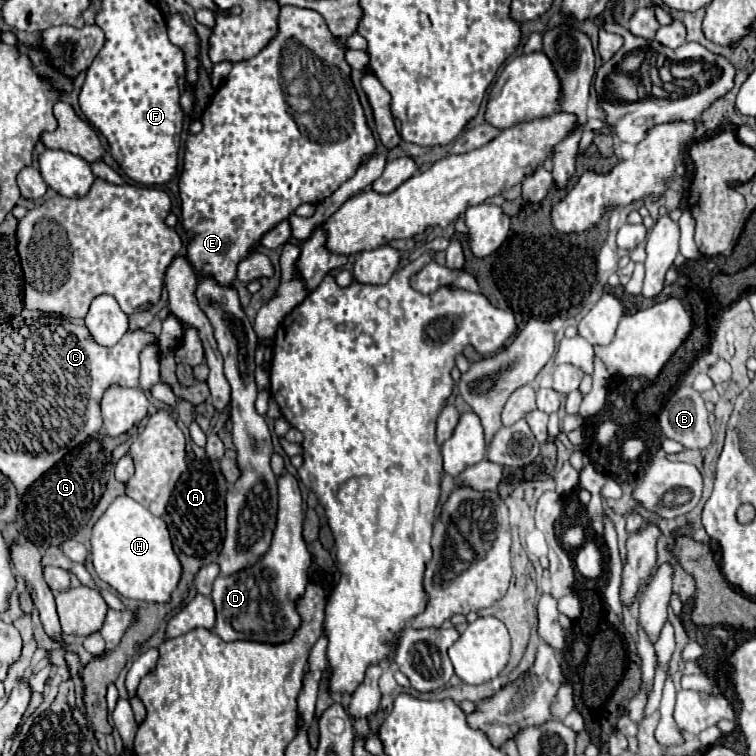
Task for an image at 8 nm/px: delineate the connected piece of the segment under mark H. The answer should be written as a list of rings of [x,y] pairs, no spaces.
[[[125,494],[117,496],[109,504],[105,514],[97,520],[93,528],[93,536],[91,536],[91,560],[93,560],[97,576],[103,582],[115,588],[121,596],[141,600],[141,602],[169,602],[171,592],[177,588],[179,578],[181,578],[181,562],[173,552],[167,524],[161,518],[153,516],[145,506],[141,506],[139,502],[131,500]]]

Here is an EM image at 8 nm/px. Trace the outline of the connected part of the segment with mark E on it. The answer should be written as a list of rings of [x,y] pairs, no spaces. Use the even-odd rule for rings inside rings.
[[[281,6],[277,36],[253,60],[245,60],[245,62],[235,64],[231,74],[227,76],[227,82],[215,92],[211,104],[201,114],[203,130],[199,134],[187,138],[185,164],[183,164],[183,172],[179,176],[179,196],[181,196],[181,208],[183,208],[183,224],[181,226],[189,236],[187,258],[189,258],[191,266],[199,278],[213,278],[219,286],[233,288],[237,282],[235,272],[237,272],[239,262],[249,258],[257,250],[261,238],[269,230],[273,230],[279,222],[287,220],[299,204],[319,204],[325,198],[329,198],[343,182],[353,178],[357,168],[375,152],[375,138],[373,138],[371,128],[367,126],[365,112],[363,112],[363,106],[359,102],[359,94],[357,94],[353,80],[351,80],[351,66],[345,58],[347,48],[349,46],[345,44],[345,40],[337,38],[327,28],[327,22],[323,20],[323,16],[319,16],[319,12],[295,8],[295,6]]]

